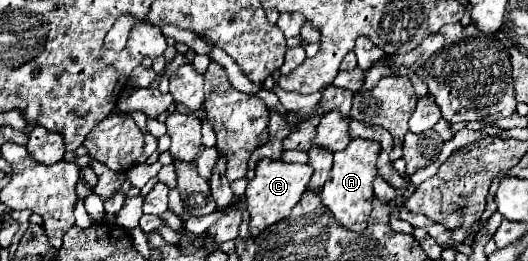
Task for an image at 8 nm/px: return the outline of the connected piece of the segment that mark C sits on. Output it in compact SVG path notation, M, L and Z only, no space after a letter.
M260 160L256 176L248 182L246 204L250 212L250 234L258 236L264 228L288 218L290 210L298 204L304 190L307 190L313 169L308 164L284 164L278 160Z

